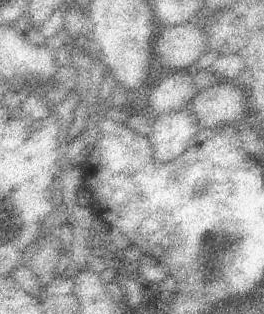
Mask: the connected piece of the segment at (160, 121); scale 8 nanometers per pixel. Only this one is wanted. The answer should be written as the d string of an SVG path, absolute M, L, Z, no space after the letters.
M190 108L160 115L154 123L155 131L149 139L159 161L173 161L185 153L201 128Z

